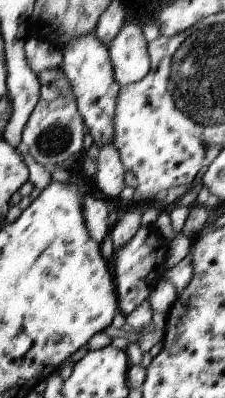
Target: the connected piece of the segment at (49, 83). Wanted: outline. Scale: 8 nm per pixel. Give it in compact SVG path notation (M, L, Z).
M61 65L43 69L38 73L41 94L38 106L34 108L25 130L21 146L33 155L33 160L43 165L51 174L56 166L84 150L83 135L87 132L82 115L79 113L73 87Z

